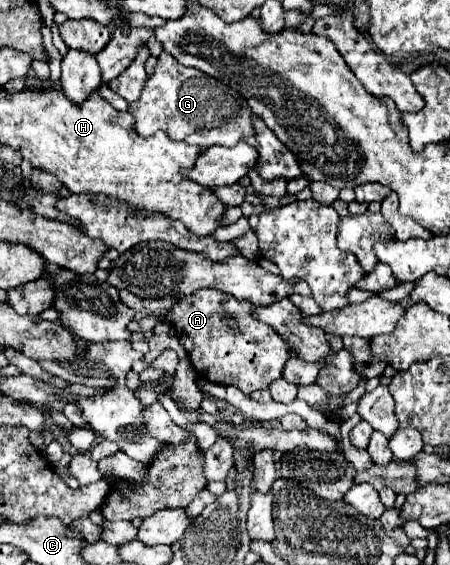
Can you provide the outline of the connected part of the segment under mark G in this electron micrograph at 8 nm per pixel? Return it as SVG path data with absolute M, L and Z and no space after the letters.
M167 52L157 58L155 74L145 82L139 100L129 104L129 112L135 116L135 130L143 138L163 130L173 140L185 140L187 144L205 148L213 144L231 146L241 138L255 136L251 124L253 112L241 94L201 70L179 64Z

